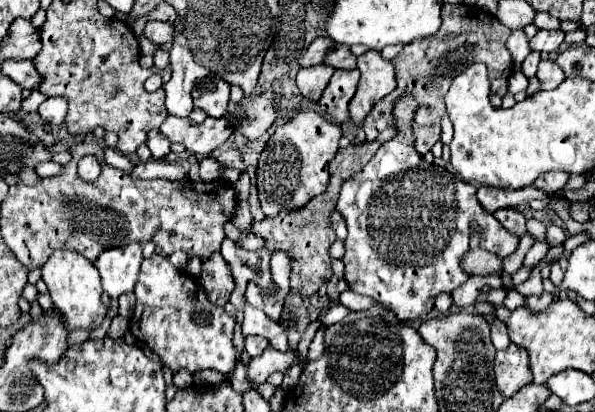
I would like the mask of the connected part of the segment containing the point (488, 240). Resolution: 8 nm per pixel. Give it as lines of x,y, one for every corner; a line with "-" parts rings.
402,97
396,103
394,117
398,119
400,133
382,143
372,161
342,185
340,199
336,203
336,211
344,217
348,227
342,257
348,289
386,305
402,323
422,319
434,309
434,299
438,293
452,293
456,287
466,283
468,277
460,269
460,257
464,257
468,251
472,225
478,227
480,247
496,253
500,259
512,255
518,247
518,237
508,233
498,219
480,205
472,183
462,181
440,165
428,165
424,157
412,149
412,109
416,109
416,101
412,101
412,97

